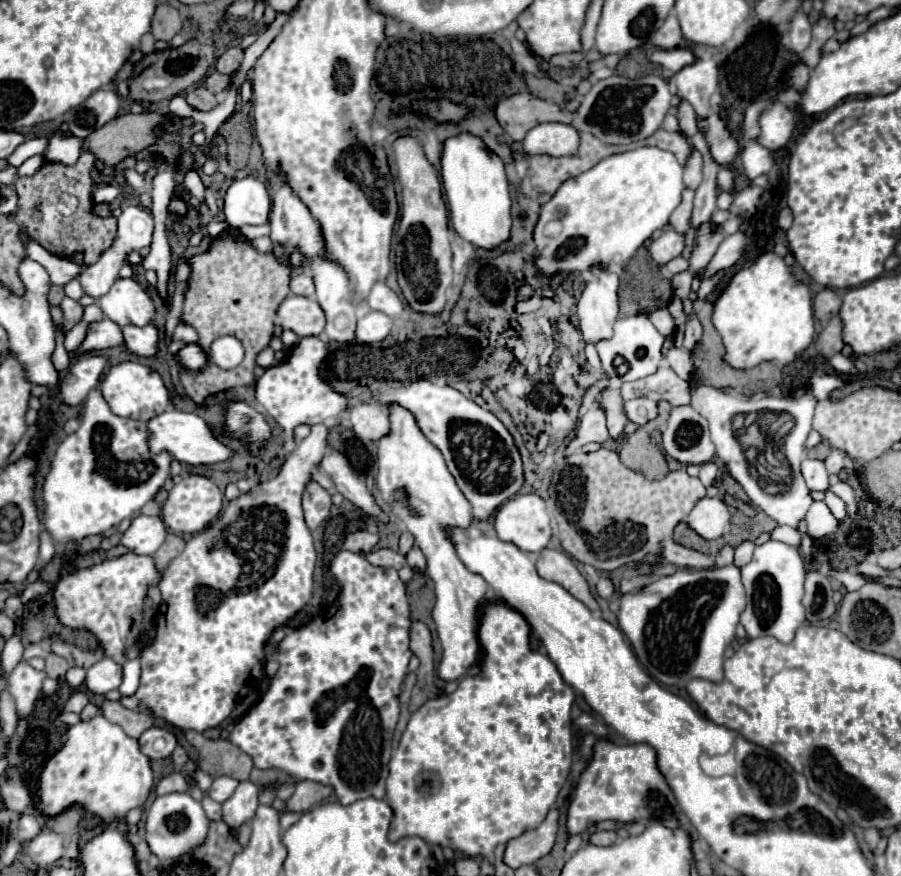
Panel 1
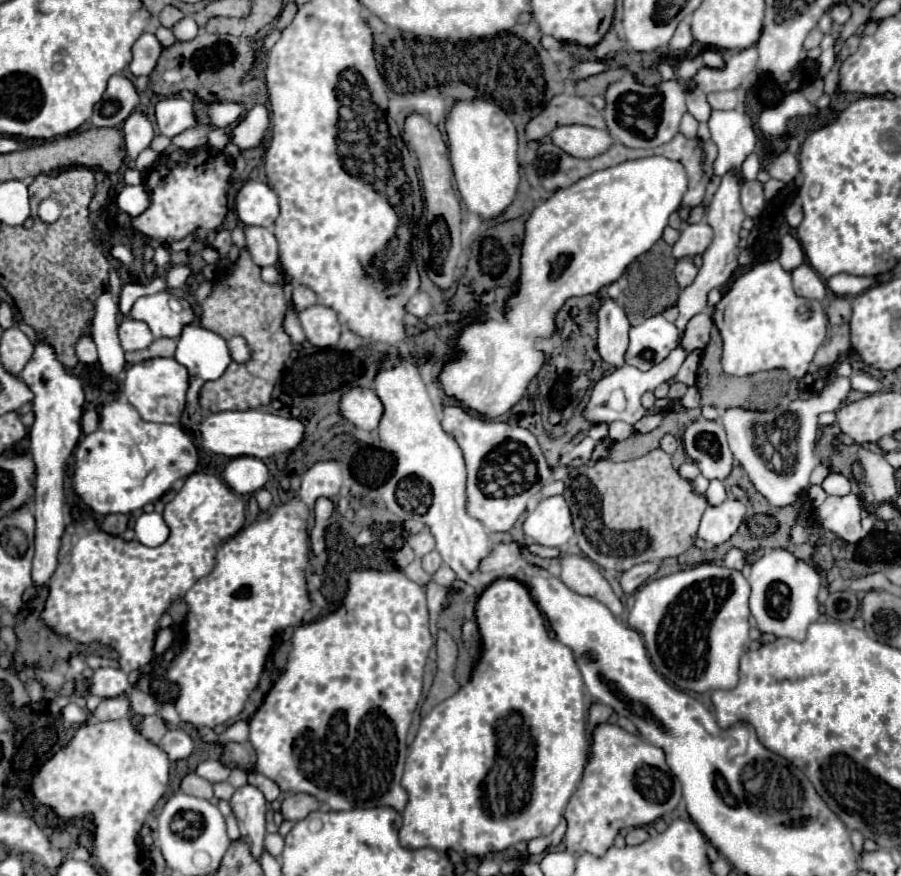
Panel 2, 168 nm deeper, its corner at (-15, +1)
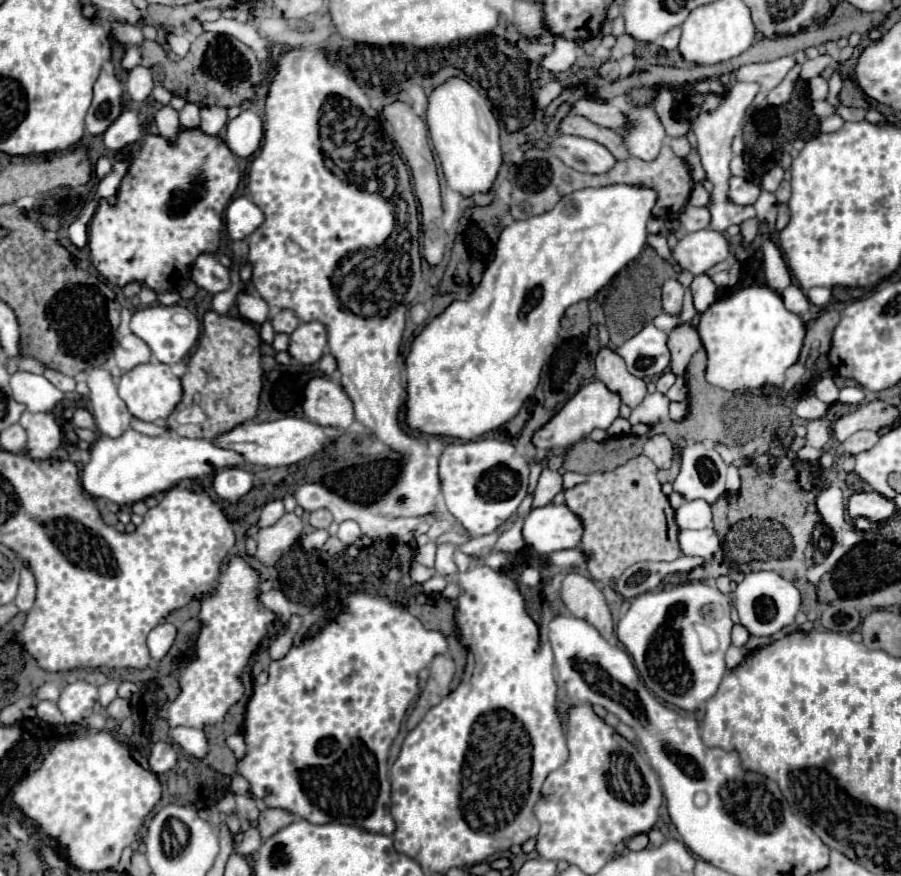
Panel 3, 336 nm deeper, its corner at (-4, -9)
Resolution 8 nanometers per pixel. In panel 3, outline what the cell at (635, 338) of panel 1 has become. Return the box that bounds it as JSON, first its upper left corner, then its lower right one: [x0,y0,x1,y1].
[616,323,670,379]

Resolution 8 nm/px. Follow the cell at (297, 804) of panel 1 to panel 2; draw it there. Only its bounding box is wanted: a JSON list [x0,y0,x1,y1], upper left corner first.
[281,793,321,821]

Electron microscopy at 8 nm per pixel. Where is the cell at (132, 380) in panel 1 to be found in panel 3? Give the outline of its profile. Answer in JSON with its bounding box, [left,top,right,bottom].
[118,361,182,423]

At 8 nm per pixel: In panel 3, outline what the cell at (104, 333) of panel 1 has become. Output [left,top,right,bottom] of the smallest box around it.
[114,333,152,371]

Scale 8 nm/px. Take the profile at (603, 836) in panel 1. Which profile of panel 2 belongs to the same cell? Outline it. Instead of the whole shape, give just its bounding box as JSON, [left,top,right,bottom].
[625,827,649,845]

